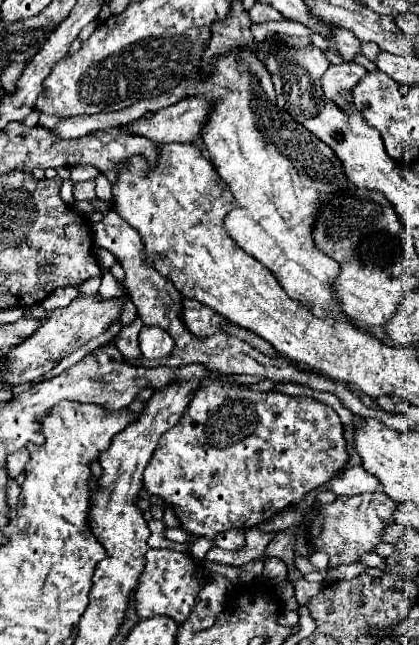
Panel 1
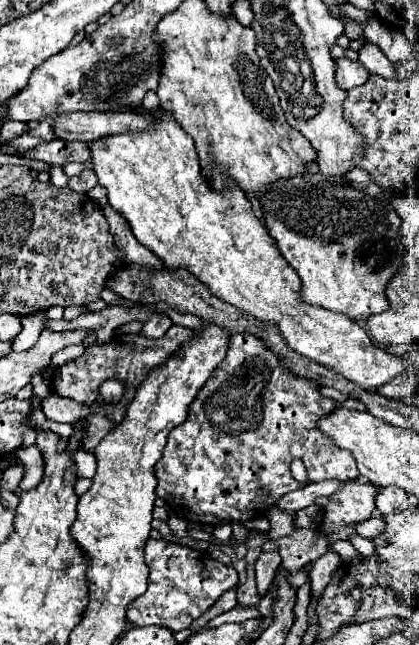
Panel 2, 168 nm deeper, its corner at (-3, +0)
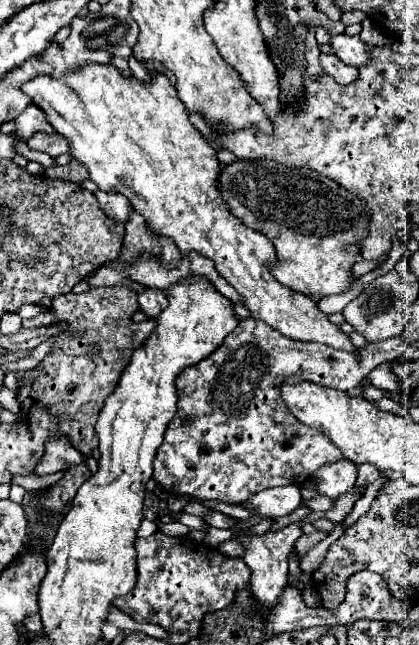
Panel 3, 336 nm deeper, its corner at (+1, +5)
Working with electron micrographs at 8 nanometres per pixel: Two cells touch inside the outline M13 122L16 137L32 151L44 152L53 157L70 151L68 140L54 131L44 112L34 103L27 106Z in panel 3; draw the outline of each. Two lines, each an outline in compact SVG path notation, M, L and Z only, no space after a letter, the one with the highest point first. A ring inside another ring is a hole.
M34 103L27 106L13 122L16 137L20 142L24 141L24 143L37 133L53 134L55 132L54 127L46 120L44 112Z
M56 131L53 134L37 133L35 136L31 136L25 144L32 151L44 152L48 156L53 157L66 154L70 151L68 140L56 133Z

